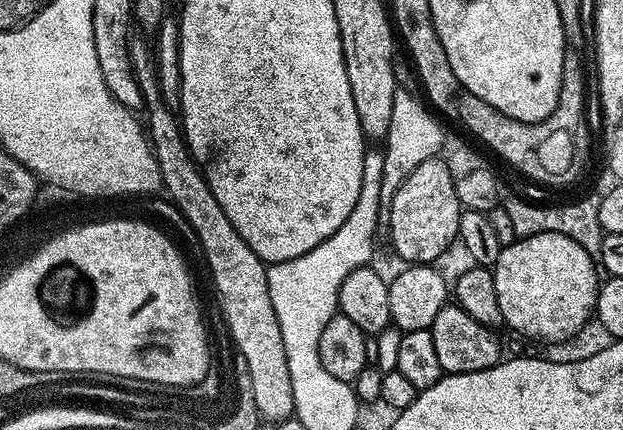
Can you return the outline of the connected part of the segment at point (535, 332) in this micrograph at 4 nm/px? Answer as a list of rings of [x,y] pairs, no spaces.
[[[538,233],[501,246],[494,271],[501,320],[528,339],[564,343],[593,318],[598,290],[593,252],[562,233]]]

